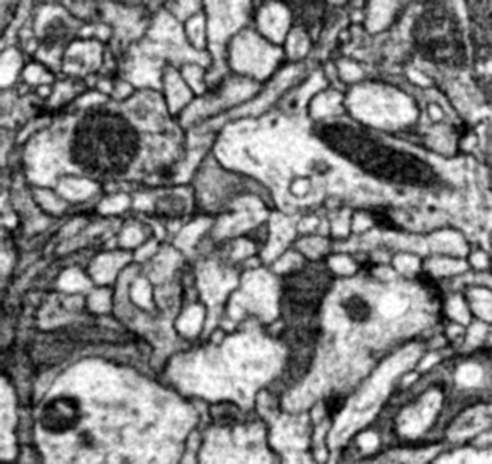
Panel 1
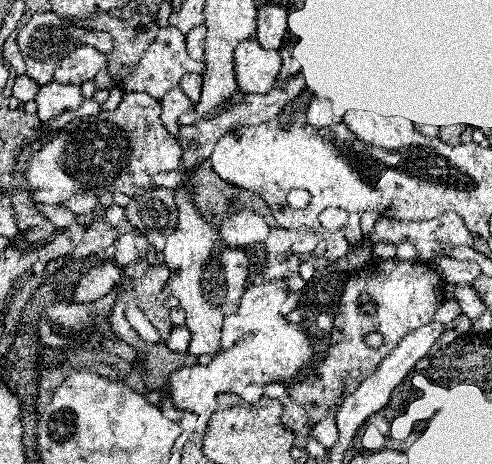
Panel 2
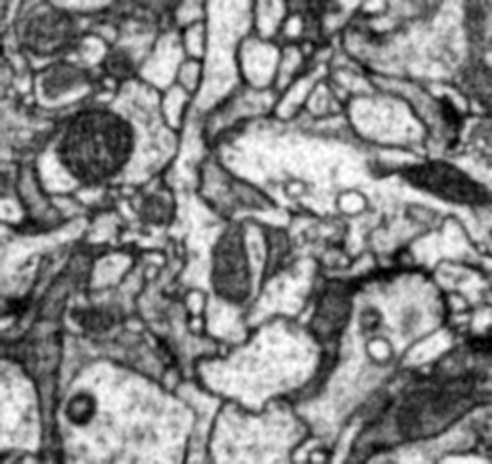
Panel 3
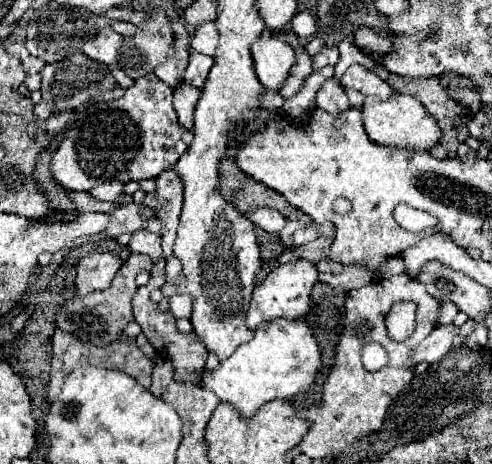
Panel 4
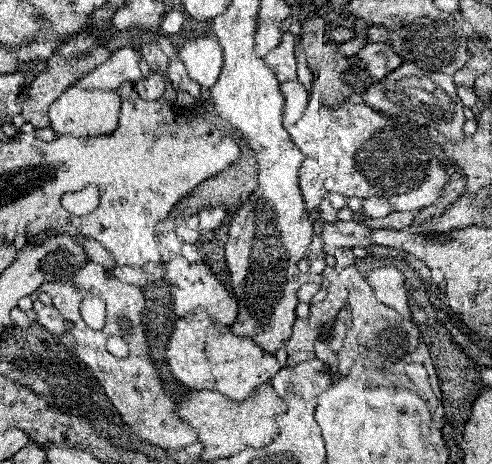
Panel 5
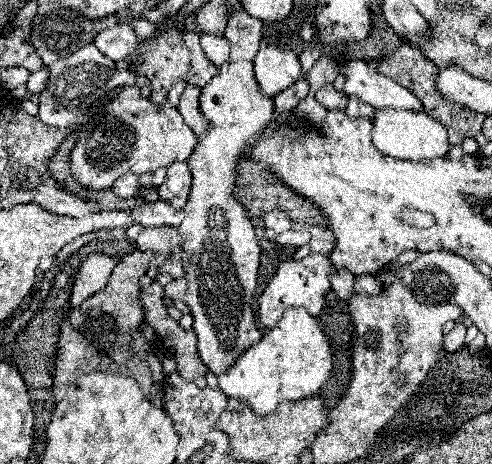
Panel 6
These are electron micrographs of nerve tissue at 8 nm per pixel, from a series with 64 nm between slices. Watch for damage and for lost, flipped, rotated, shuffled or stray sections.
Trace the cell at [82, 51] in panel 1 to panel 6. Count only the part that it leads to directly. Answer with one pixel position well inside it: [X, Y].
[116, 43]

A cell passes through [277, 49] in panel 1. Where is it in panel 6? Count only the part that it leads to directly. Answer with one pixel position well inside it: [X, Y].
[276, 69]

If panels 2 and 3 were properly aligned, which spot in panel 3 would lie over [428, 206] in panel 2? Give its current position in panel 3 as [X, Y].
[430, 215]

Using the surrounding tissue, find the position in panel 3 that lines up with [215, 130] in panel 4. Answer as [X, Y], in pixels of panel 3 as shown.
[205, 133]

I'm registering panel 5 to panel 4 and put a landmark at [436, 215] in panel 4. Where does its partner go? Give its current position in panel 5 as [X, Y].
[60, 195]

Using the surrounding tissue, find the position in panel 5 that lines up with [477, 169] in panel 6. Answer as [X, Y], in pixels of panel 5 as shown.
[18, 149]

